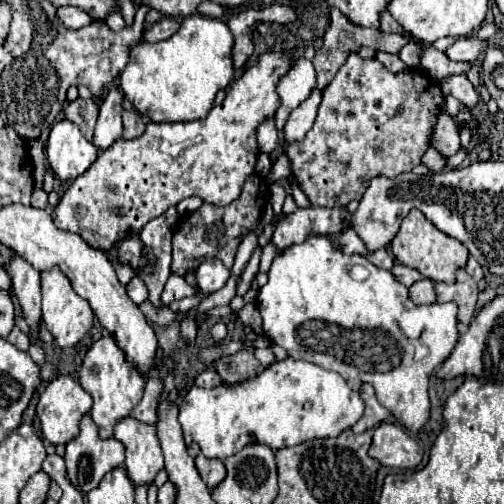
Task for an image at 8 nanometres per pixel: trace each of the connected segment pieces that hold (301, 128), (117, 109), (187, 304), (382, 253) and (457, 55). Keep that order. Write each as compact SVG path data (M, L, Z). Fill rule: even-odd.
M318 88L312 90L310 98L306 98L306 102L302 102L288 118L286 126L284 126L284 136L286 136L286 142L292 142L292 140L302 140L306 136L306 132L312 128L314 124L314 118L316 118L316 110L320 106L320 100L322 100L322 92Z
M116 86L102 100L98 124L94 130L94 146L106 150L112 142L116 142L122 136L122 112L124 112L122 100L124 94Z
M196 294L196 296L190 296L190 298L182 298L182 300L172 302L168 308L170 308L172 312L188 312L188 310L192 310L194 306L198 306L200 298L202 298L202 294Z
M380 248L380 250L374 250L374 252L368 252L366 258L378 266L378 268L384 268L384 270L392 270L394 266L394 256L386 250L386 248Z
M458 38L452 46L444 50L444 54L454 62L474 62L484 48L484 42L478 38Z

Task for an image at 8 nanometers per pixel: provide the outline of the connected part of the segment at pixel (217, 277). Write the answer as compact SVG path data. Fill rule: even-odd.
M216 258L212 260L206 260L198 266L196 270L196 282L198 282L198 288L204 292L204 294L214 294L218 292L226 280L230 276L230 270Z

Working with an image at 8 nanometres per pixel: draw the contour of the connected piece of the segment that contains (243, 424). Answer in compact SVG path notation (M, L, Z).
M286 358L282 362L270 364L266 370L248 378L240 384L220 384L216 388L192 386L180 404L180 426L186 444L196 442L206 458L226 460L228 456L240 452L252 440L270 446L272 450L298 446L314 438L336 438L340 432L352 428L364 414L364 400L358 392L350 390L346 380L330 370L324 370L306 360Z

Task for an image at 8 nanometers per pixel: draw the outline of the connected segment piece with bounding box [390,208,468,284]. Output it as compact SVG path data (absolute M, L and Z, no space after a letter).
M410 210L410 214L404 218L400 232L394 236L390 242L392 254L396 256L398 262L416 268L424 278L430 278L434 282L446 282L454 284L456 282L456 270L466 266L468 260L468 248L458 242L456 238L440 232L420 210Z

